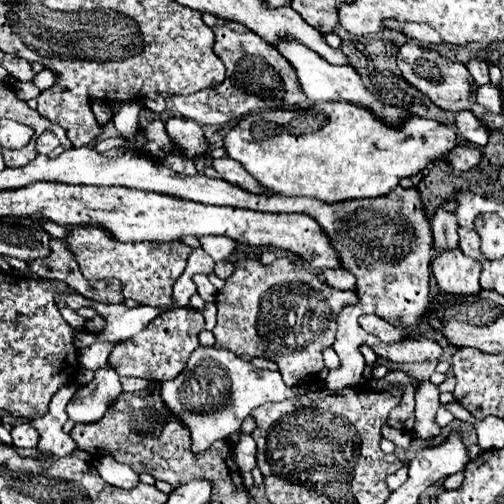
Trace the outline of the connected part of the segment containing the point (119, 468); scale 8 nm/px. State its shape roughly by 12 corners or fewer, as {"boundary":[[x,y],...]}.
{"boundary":[[111,454],[93,460],[111,486],[133,488],[135,472]]}

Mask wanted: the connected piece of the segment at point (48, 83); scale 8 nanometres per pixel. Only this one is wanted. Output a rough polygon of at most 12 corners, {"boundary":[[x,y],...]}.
{"boundary":[[43,70],[33,78],[39,90],[55,84],[55,74]]}

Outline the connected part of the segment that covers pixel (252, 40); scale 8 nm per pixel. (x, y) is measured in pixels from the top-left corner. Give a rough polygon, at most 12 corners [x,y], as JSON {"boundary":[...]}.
{"boundary":[[207,12],[227,76],[173,96],[197,124],[305,102],[295,68],[271,44]]}

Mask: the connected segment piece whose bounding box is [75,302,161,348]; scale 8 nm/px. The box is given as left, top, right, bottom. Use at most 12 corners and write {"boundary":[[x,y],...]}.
{"boundary":[[95,306],[107,328],[79,334],[79,348],[97,340],[123,342],[139,334],[161,308]]}

